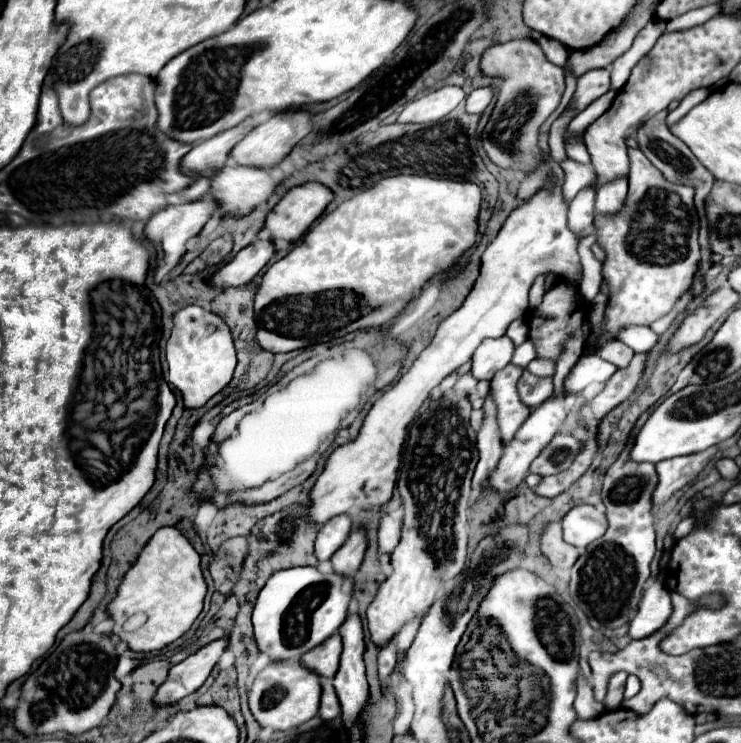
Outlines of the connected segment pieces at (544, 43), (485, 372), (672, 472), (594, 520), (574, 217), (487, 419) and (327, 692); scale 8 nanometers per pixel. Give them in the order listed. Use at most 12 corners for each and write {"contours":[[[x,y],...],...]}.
{"contours":[[[542,36],[540,46],[550,62],[566,64],[569,50]],[[508,336],[484,340],[472,356],[472,376],[492,380],[514,354]],[[718,448],[658,462],[652,504],[662,506],[712,462]],[[576,506],[562,518],[564,540],[576,548],[604,536],[606,512]],[[596,190],[580,192],[568,210],[568,228],[582,234],[594,222]],[[492,392],[484,398],[472,486],[484,484],[504,452]],[[322,680],[318,716],[324,722],[340,716],[340,702],[330,680]]]}

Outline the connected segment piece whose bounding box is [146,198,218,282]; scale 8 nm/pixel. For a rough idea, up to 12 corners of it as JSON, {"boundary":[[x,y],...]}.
{"boundary":[[216,200],[166,206],[146,224],[158,250],[156,280],[218,210]]}

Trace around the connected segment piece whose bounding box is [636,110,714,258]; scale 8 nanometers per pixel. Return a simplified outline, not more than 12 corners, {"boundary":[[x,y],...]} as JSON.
{"boundary":[[662,110],[638,128],[636,142],[672,184],[694,188],[702,208],[700,250],[710,258],[704,200],[714,176],[670,134]]}

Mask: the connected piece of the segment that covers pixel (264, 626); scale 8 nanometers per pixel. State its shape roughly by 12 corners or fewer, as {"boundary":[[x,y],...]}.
{"boundary":[[274,572],[252,612],[270,660],[298,658],[346,620],[346,576]]}

